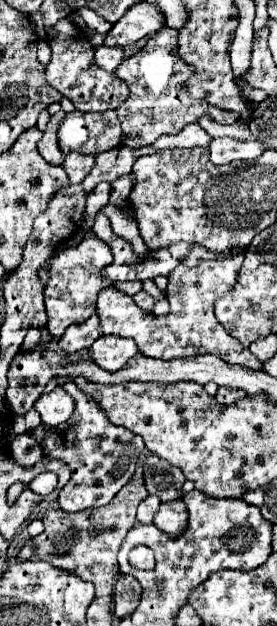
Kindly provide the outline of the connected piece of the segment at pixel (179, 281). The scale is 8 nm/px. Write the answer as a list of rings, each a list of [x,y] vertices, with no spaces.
[[[235,249],[229,253],[229,257],[199,261],[197,267],[175,267],[173,273],[169,273],[169,287],[165,293],[171,305],[171,313],[167,313],[165,317],[145,313],[135,305],[131,296],[125,295],[113,285],[105,287],[97,299],[97,315],[103,333],[115,333],[133,339],[139,347],[139,353],[143,353],[145,357],[171,361],[209,353],[217,355],[225,363],[235,363],[247,369],[261,369],[261,361],[255,359],[251,351],[243,347],[237,339],[225,333],[223,325],[215,319],[213,313],[215,299],[233,291],[237,283],[237,271],[241,269],[244,259],[245,249]]]

